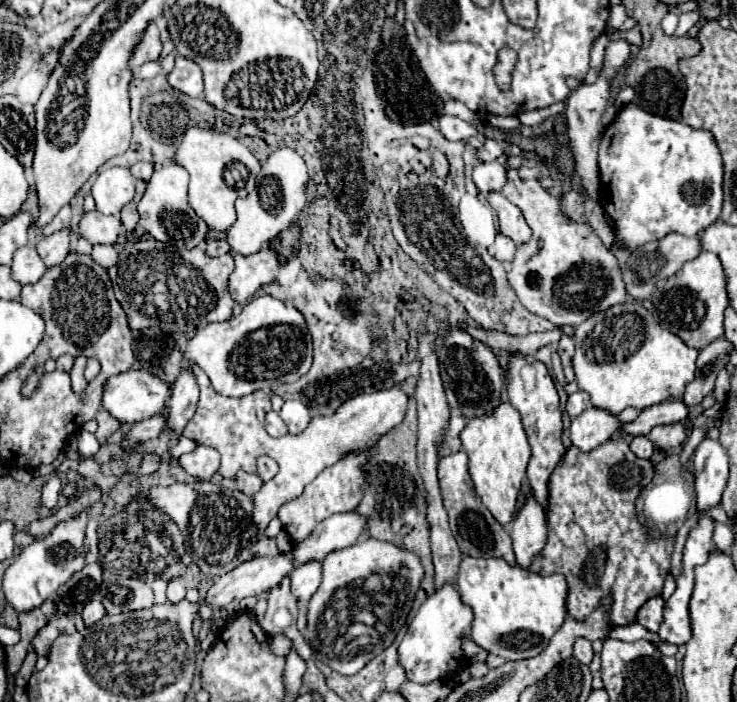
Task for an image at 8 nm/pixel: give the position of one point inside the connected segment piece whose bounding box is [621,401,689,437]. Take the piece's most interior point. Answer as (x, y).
(665, 413)

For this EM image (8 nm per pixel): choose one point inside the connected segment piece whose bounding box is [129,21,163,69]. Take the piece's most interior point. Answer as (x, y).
(149, 48)

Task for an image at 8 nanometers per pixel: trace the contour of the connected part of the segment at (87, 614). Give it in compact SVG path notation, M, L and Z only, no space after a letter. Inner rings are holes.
M89 601L85 607L83 607L83 621L87 627L91 627L93 623L97 623L99 619L103 619L107 615L105 607L101 605L101 601Z

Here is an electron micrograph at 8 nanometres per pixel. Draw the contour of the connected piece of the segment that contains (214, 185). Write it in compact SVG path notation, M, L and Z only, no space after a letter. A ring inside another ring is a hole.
M193 127L183 133L183 139L173 155L173 161L187 169L187 173L191 175L189 181L191 209L209 225L209 229L227 231L235 223L235 199L239 197L239 191L235 187L227 187L223 179L223 169L229 167L233 161L241 161L249 169L249 179L245 185L245 191L249 193L255 187L255 177L259 171L259 161L255 159L255 155L243 143L239 143L235 137L227 133L213 133Z

